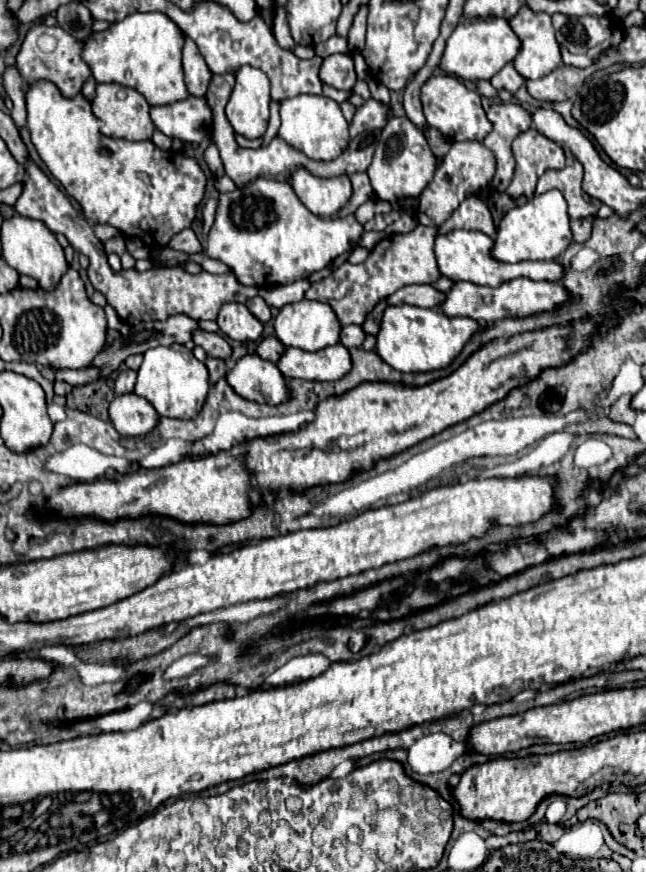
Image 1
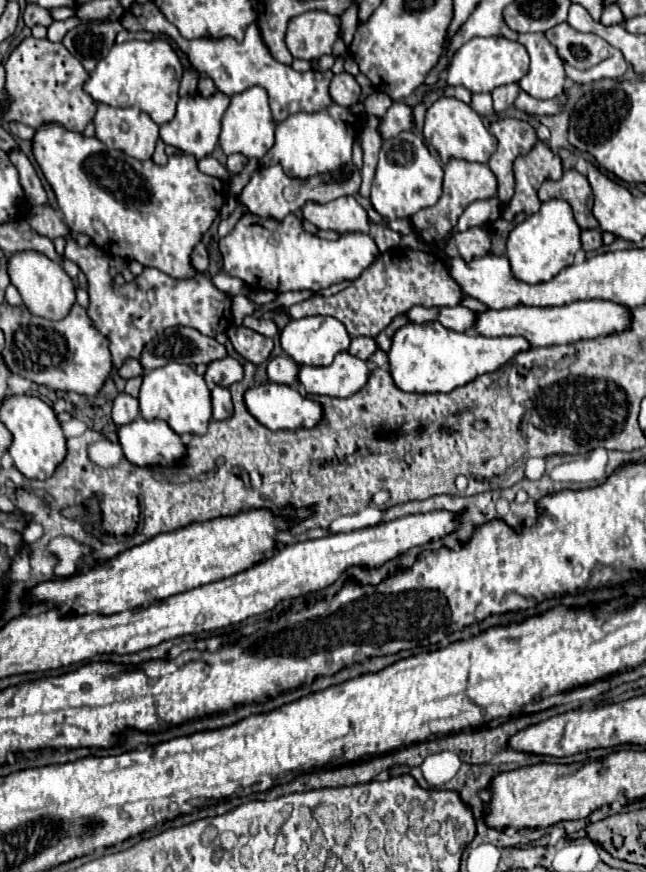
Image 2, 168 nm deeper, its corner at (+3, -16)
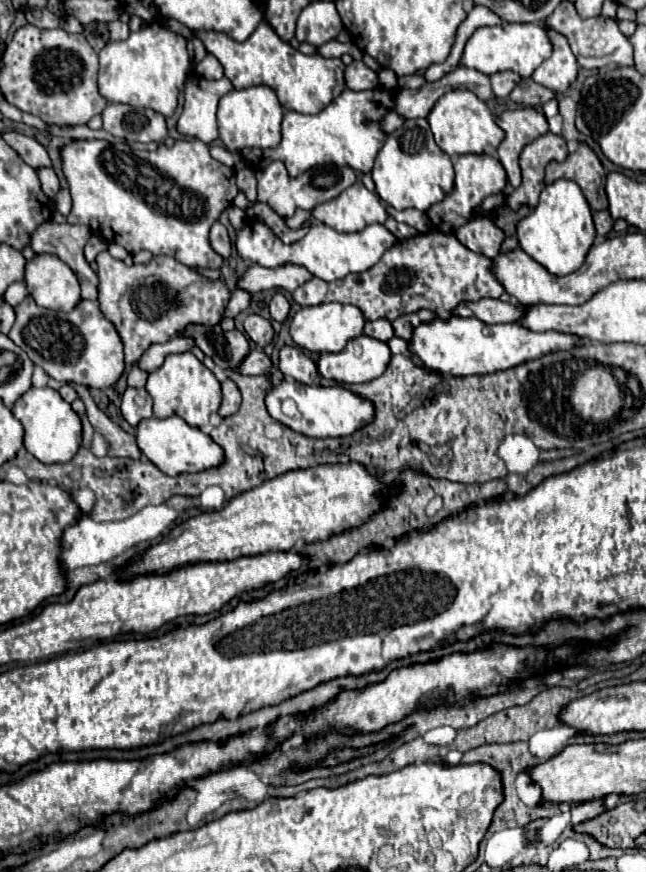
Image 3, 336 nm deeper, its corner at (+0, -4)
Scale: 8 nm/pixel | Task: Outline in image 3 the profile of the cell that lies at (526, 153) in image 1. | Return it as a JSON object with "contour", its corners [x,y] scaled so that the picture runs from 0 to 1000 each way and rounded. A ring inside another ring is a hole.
{"contour":[[[841,154],[822,165],[816,165],[803,179],[803,190],[810,197],[810,209],[783,226],[783,234],[794,241],[802,242],[810,235],[820,239],[831,236],[837,218],[844,216],[841,202],[844,190],[859,183],[872,186],[878,181],[878,165],[862,154]]]}

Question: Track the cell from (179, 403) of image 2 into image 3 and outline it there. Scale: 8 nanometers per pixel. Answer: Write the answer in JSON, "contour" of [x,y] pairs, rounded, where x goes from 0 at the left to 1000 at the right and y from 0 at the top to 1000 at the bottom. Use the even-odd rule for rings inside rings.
{"contour":[[[299,404],[262,406],[249,422],[231,427],[224,447],[237,456],[237,475],[243,479],[259,479],[265,475],[280,477],[293,489],[311,491],[324,486],[324,477],[339,470],[342,463],[342,440],[314,415],[308,415]]]}

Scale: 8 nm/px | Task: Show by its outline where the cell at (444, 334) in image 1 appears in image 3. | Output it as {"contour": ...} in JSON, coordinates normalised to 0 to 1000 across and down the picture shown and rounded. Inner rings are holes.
{"contour":[[[698,362],[692,367],[673,365],[649,372],[633,390],[633,404],[652,413],[652,420],[683,431],[729,431],[785,424],[807,415],[837,411],[841,406],[887,399],[890,392],[893,385],[875,385],[868,381],[825,381],[800,369],[757,374],[738,365]]]}

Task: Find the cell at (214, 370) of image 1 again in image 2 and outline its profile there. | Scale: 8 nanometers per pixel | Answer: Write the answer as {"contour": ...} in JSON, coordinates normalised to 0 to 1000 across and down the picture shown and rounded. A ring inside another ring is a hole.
{"contour":[[[331,445],[328,447],[328,466],[331,466],[331,482],[350,482],[362,475],[359,456],[353,445]]]}

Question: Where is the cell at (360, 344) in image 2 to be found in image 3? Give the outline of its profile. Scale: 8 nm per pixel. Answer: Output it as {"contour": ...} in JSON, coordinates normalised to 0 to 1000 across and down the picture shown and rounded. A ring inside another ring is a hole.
{"contour":[[[577,367],[577,369],[565,369],[562,383],[584,388],[590,392],[599,392],[602,388],[608,388],[608,376],[605,376],[602,367]]]}

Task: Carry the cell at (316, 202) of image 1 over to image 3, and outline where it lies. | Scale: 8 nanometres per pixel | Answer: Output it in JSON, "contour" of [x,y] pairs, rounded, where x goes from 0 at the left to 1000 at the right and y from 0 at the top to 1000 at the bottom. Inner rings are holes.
{"contour":[[[562,209],[531,218],[522,227],[485,239],[485,250],[519,261],[522,266],[553,266],[571,257],[593,257],[599,243],[587,227],[571,220]]]}

